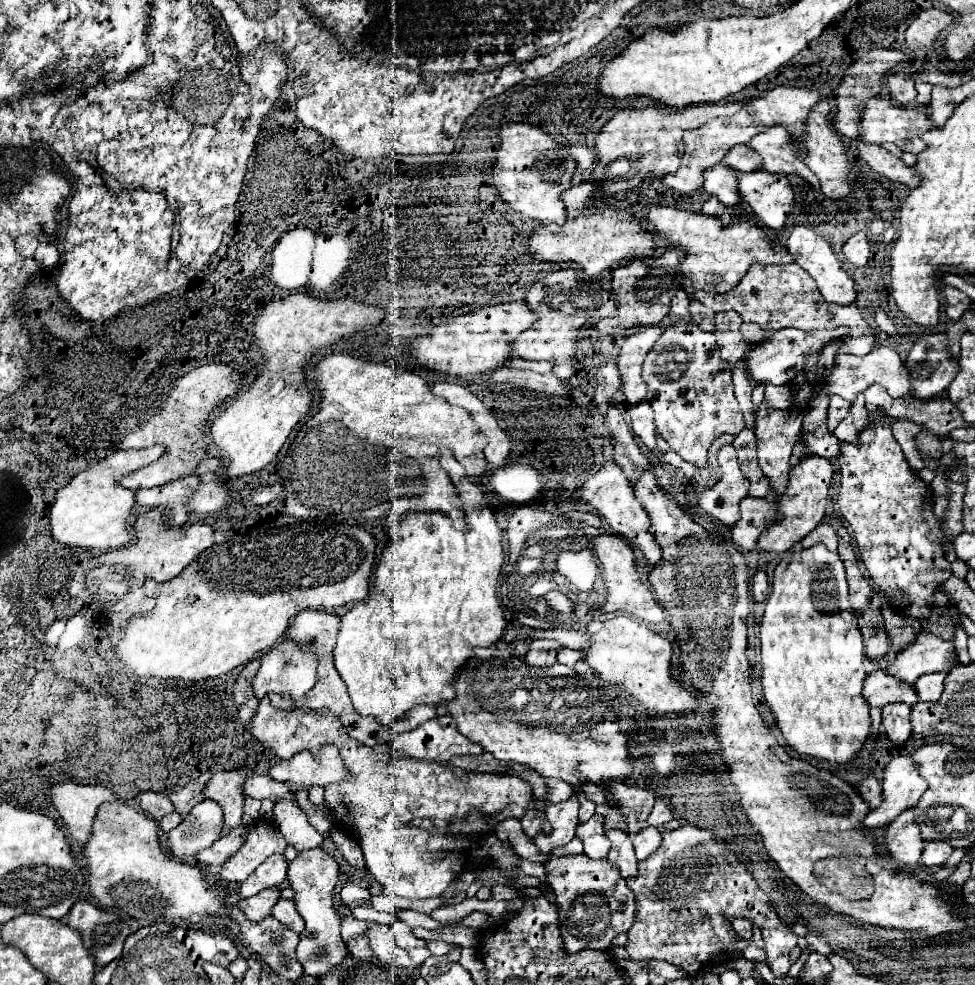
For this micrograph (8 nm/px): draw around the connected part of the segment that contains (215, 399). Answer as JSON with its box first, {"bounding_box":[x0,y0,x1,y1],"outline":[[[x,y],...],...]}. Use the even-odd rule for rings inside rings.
{"bounding_box":[119,362,243,488],"outline":[[[213,362],[199,366],[191,370],[189,374],[181,376],[175,380],[173,388],[167,394],[167,400],[163,402],[161,408],[155,410],[153,418],[149,418],[145,424],[141,424],[135,432],[125,436],[119,444],[121,450],[131,450],[131,448],[149,448],[155,444],[167,446],[167,454],[161,456],[157,462],[125,476],[121,480],[121,486],[125,488],[151,488],[151,486],[161,486],[167,482],[173,482],[183,476],[195,474],[195,468],[201,464],[201,460],[207,458],[207,446],[209,446],[209,416],[211,412],[235,396],[241,388],[241,378],[243,374],[235,370],[229,364],[223,362]],[[193,444],[195,444],[195,454],[193,454]]]}

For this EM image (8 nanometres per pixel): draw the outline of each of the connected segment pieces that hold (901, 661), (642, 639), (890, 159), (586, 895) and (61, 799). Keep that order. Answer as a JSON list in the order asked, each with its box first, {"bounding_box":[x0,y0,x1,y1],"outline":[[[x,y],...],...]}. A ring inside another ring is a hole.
[{"bounding_box":[887,634,957,684],"outline":[[[923,634],[915,644],[889,660],[887,672],[903,682],[913,684],[921,674],[949,672],[955,664],[957,652],[951,640],[943,640],[935,634]]]},{"bounding_box":[585,616,699,712],"outline":[[[625,616],[605,620],[601,632],[591,636],[591,648],[585,652],[585,660],[603,680],[615,682],[619,688],[631,692],[643,706],[657,712],[681,712],[695,710],[699,706],[697,692],[687,690],[671,674],[673,644],[665,634],[657,634],[647,626],[641,626]]]},{"bounding_box":[859,142,915,184],"outline":[[[859,142],[859,158],[865,160],[877,174],[901,182],[901,184],[915,184],[915,172],[913,168],[905,166],[901,158],[895,158],[889,154],[883,146],[873,146],[873,144],[863,144]]]},{"bounding_box":[545,854,635,954],"outline":[[[579,854],[551,858],[545,864],[545,870],[547,882],[557,896],[561,936],[569,954],[585,948],[607,950],[617,934],[631,928],[635,920],[635,896],[629,890],[625,878],[621,878],[619,868],[607,860],[591,860],[585,854]]]},{"bounding_box":[51,782,123,844],"outline":[[[63,782],[51,788],[51,804],[65,820],[65,826],[71,832],[71,840],[85,844],[91,836],[91,824],[95,812],[103,802],[123,802],[117,794],[103,786],[83,786],[73,782]]]}]

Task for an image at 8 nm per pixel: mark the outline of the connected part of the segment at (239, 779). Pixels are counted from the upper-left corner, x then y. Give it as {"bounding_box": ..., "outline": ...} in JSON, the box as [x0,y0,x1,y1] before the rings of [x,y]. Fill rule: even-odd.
{"bounding_box":[205,768,249,832],"outline":[[[239,768],[231,772],[215,772],[211,782],[205,788],[205,796],[215,800],[223,808],[225,816],[225,832],[241,824],[243,818],[243,782],[247,778],[249,768]]]}

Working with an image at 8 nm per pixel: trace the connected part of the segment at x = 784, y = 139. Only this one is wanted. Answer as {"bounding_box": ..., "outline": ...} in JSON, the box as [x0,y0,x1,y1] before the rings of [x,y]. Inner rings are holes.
{"bounding_box":[747,126,821,190],"outline":[[[781,126],[767,128],[767,132],[757,134],[755,140],[751,140],[747,146],[753,148],[763,158],[767,172],[779,172],[785,176],[797,174],[805,182],[809,182],[815,190],[821,190],[817,176],[807,168],[807,164],[803,164],[801,156],[797,154],[803,152],[803,148],[791,142],[791,136],[785,128]]]}

